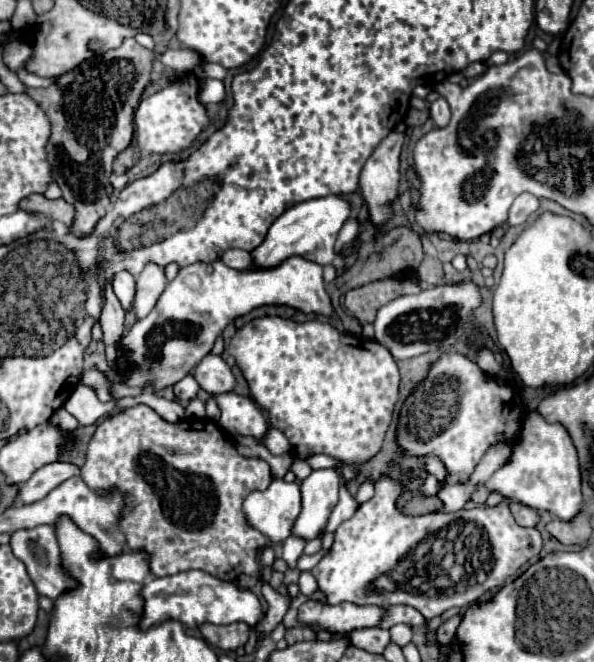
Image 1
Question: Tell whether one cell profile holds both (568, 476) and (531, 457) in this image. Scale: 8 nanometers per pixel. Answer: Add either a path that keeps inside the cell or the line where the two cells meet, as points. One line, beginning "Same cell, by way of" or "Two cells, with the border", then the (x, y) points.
Same cell, by way of (550, 461)

